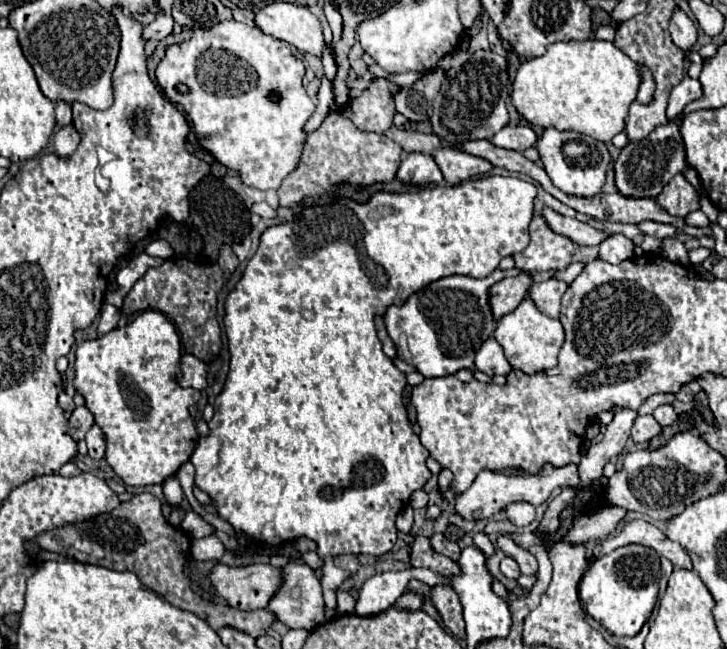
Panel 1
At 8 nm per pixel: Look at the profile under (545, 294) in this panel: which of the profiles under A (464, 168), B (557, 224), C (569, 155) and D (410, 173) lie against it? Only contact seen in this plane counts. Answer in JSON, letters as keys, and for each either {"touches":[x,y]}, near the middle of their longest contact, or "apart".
{"A":"apart","B":"apart","C":"apart","D":"apart"}

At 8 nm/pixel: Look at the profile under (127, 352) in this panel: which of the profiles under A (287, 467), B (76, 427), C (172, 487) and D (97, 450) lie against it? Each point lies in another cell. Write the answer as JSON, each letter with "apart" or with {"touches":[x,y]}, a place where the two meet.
{"A":{"touches":[194,448]},"B":{"touches":[90,412]},"C":{"touches":[168,478]},"D":{"touches":[105,437]}}

